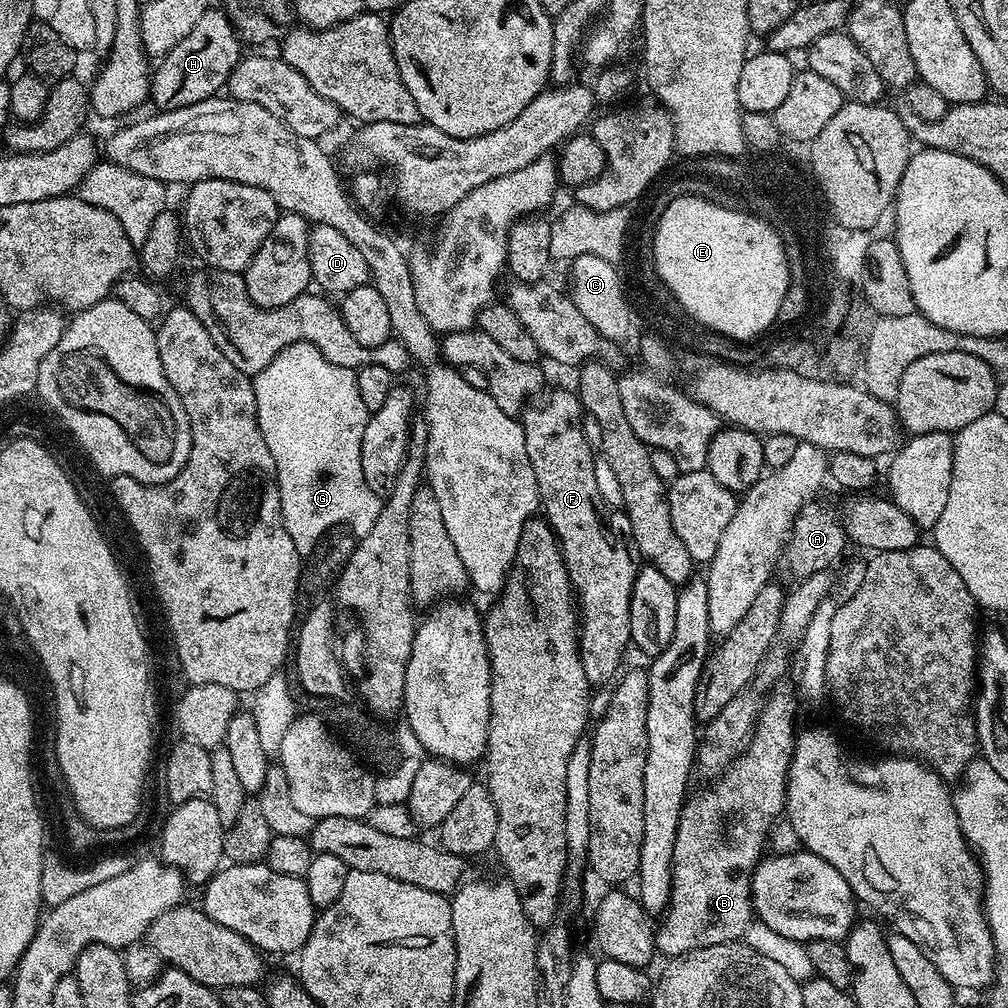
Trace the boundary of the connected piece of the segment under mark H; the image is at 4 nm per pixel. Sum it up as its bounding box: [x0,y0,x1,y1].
[151,7,242,112]

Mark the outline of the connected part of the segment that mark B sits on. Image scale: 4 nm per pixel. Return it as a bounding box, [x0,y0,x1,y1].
[655,692,797,957]

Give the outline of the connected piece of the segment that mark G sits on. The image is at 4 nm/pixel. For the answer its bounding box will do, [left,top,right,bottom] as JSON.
[252,340,382,554]

